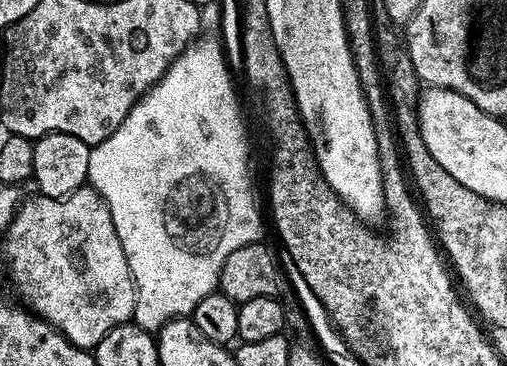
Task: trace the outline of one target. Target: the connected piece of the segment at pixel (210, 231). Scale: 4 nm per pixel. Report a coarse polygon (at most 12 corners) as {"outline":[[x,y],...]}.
{"outline":[[199,38],[93,145],[157,333],[259,243],[223,45]]}

